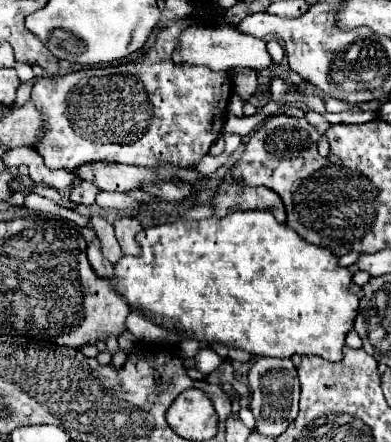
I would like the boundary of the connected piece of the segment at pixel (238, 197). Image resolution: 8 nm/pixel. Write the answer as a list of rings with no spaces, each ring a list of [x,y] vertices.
[[[224,179],[224,183],[214,193],[214,205],[216,217],[226,217],[238,209],[258,209],[270,211],[278,223],[286,221],[282,199],[268,187],[238,187],[232,183],[232,179]]]

